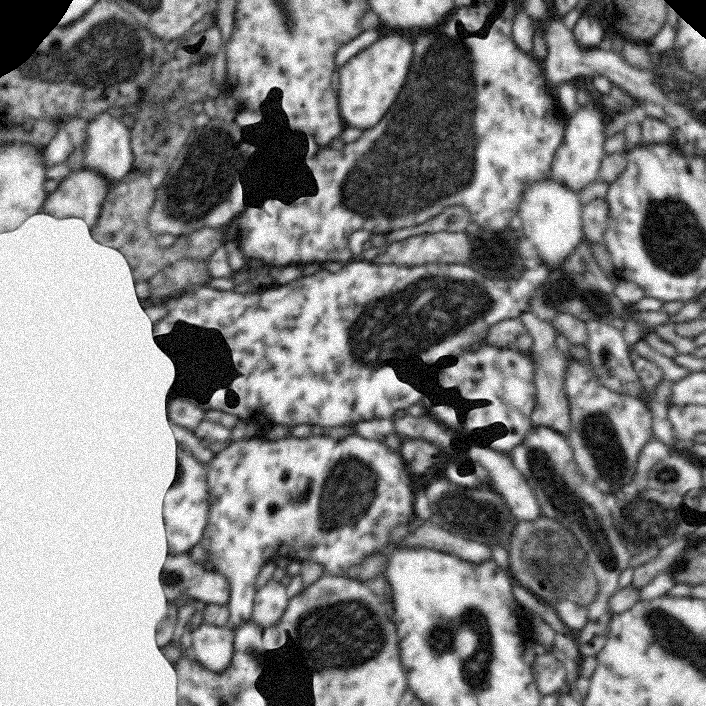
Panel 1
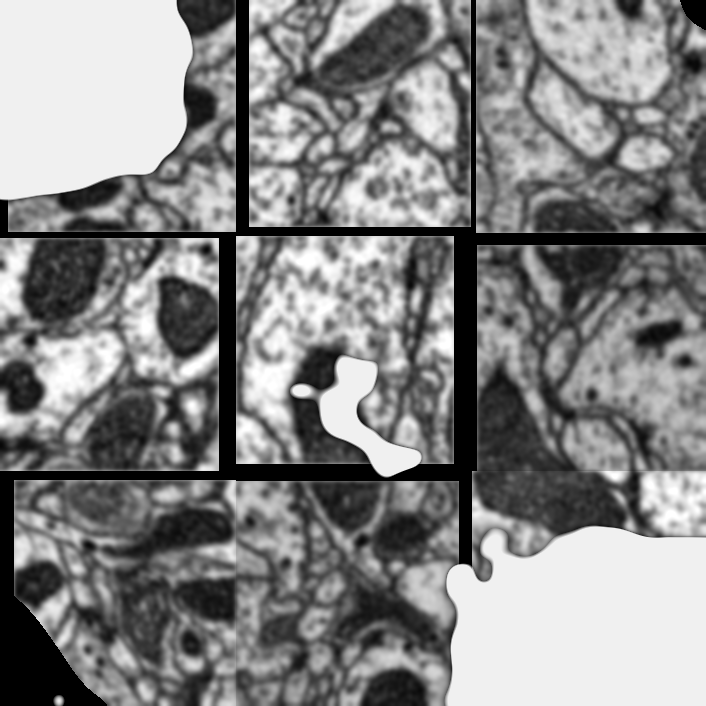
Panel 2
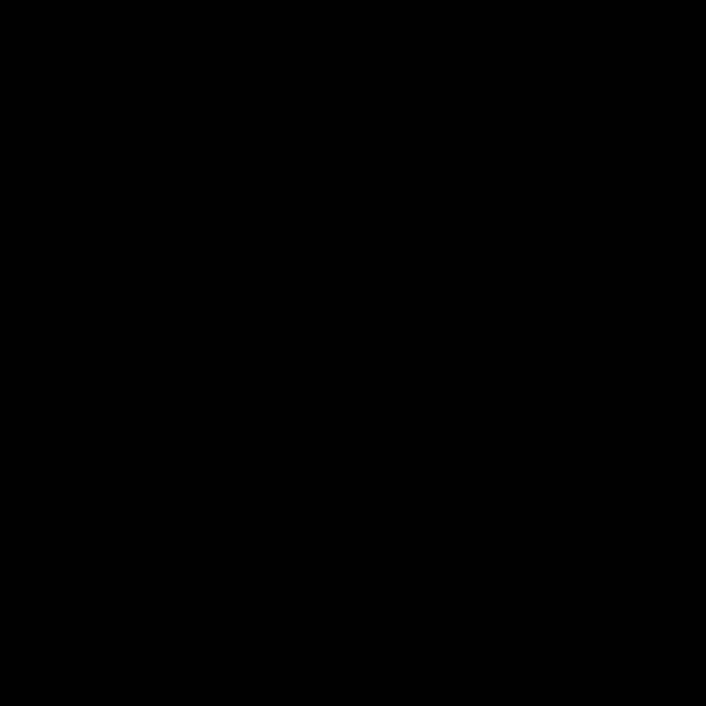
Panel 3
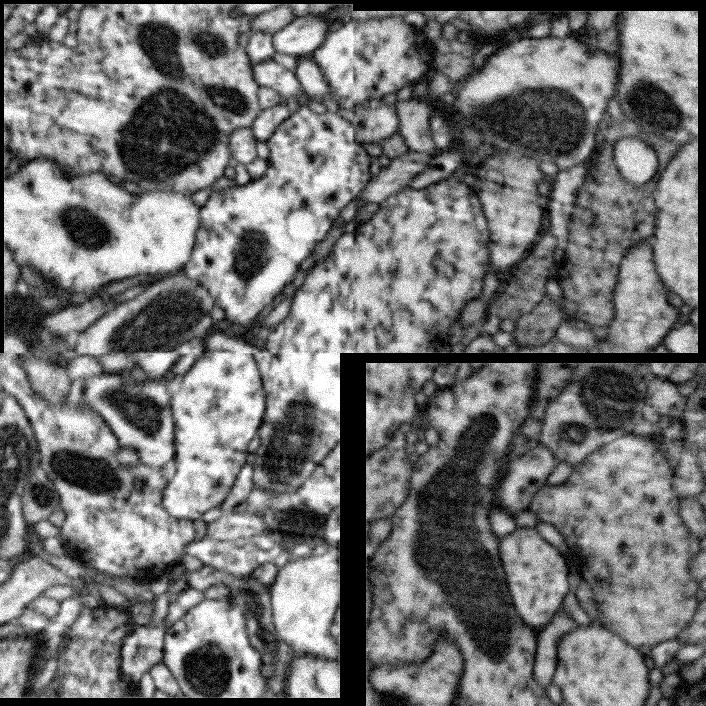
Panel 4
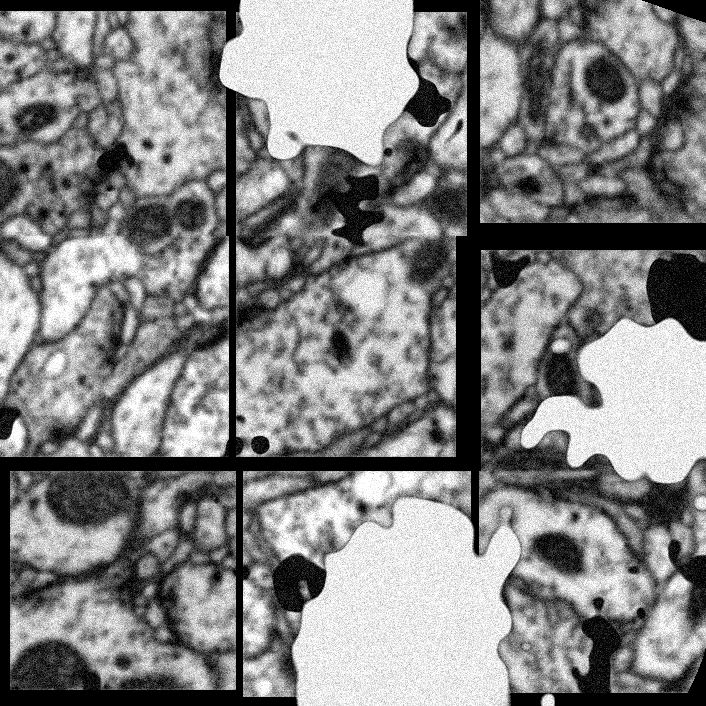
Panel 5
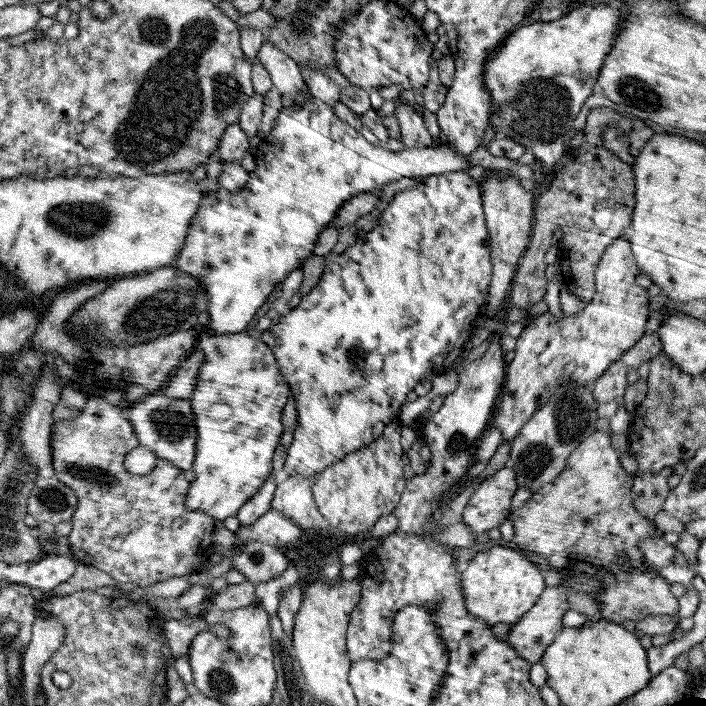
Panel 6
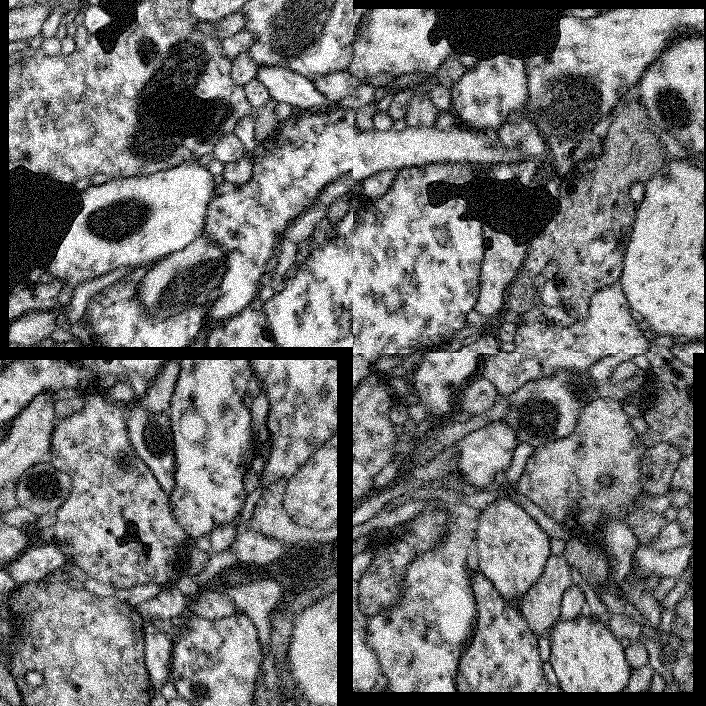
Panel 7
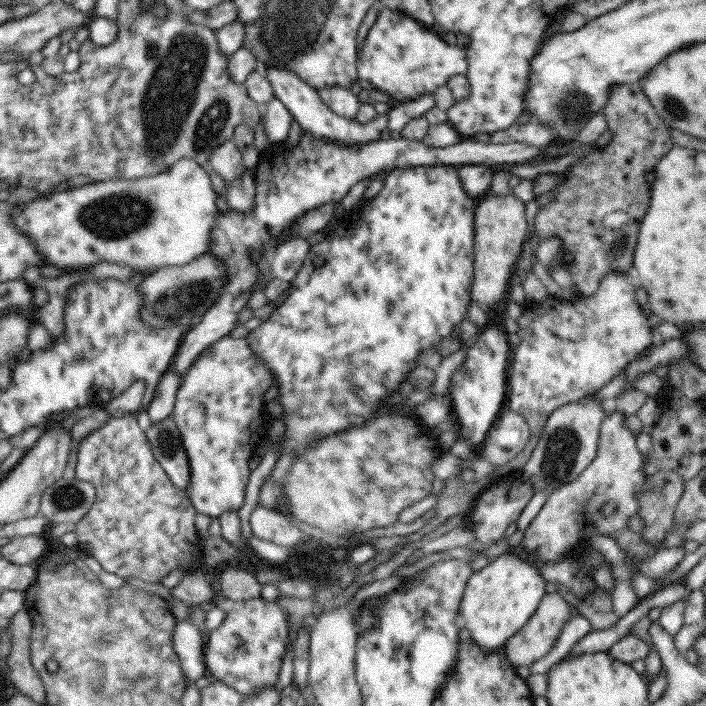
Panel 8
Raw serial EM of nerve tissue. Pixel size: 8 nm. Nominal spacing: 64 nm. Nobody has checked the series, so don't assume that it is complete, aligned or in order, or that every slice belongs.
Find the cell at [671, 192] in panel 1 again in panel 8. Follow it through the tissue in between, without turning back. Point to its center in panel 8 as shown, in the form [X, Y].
[247, 653]

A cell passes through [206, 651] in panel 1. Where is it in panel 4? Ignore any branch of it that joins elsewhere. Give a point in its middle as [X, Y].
[270, 75]

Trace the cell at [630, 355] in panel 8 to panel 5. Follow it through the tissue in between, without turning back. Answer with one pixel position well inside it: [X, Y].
[73, 272]

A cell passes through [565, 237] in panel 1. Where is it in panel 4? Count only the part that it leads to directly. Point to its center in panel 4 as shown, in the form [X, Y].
[305, 590]

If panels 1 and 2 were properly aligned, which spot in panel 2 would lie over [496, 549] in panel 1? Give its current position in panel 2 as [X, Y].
[87, 442]

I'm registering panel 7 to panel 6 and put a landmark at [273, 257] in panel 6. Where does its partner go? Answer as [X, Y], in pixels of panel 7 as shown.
[274, 224]

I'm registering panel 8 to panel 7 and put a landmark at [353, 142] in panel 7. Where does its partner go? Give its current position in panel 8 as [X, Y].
[353, 145]

